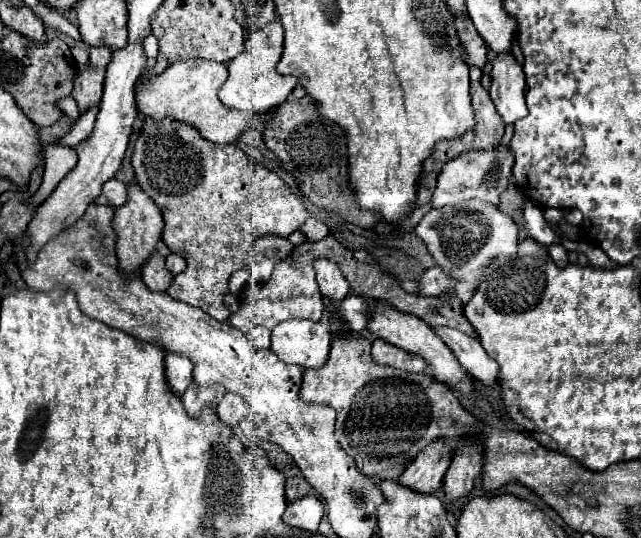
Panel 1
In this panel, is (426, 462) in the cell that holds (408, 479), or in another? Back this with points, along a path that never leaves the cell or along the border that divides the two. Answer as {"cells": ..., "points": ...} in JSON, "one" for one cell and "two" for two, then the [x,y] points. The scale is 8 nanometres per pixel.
{"cells":"one","points":[[414,479]]}

